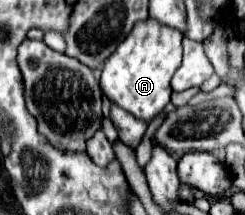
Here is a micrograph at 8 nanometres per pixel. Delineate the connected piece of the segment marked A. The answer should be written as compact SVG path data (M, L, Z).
M146 19L142 25L134 25L130 37L126 37L126 41L122 41L122 45L118 45L118 49L106 59L100 77L102 93L112 105L132 113L136 119L150 121L170 103L170 79L180 63L182 33L178 33L178 29L160 25L154 19Z

